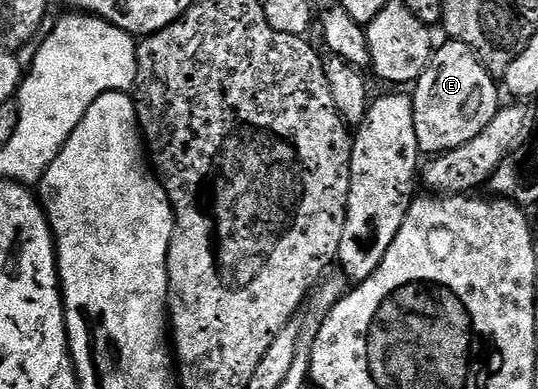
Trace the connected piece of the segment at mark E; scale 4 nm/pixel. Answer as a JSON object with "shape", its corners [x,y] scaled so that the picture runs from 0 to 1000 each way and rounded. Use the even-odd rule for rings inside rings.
{"shape":[[[825,105],[820,121],[816,113],[764,237],[770,342],[777,342],[783,391],[796,404],[827,398],[866,373],[866,362],[881,362],[881,352],[888,352],[929,288],[929,244],[933,234],[924,206],[872,121],[846,105]]]}

